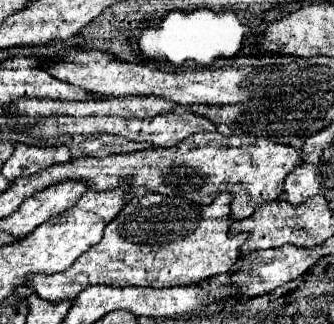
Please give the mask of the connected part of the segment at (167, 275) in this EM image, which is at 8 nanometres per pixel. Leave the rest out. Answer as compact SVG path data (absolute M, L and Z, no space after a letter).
M223 192L215 198L213 204L201 206L191 204L183 198L175 196L163 196L163 194L145 194L141 198L133 196L125 208L119 212L119 216L105 226L105 234L99 244L91 246L83 256L79 256L67 270L59 274L29 274L25 280L25 286L31 288L37 296L41 296L47 302L59 304L63 300L75 300L87 286L93 284L109 284L109 286L185 286L185 284L199 284L203 280L209 280L217 274L227 272L239 258L239 248L247 240L247 234L229 234L229 204L231 194Z

